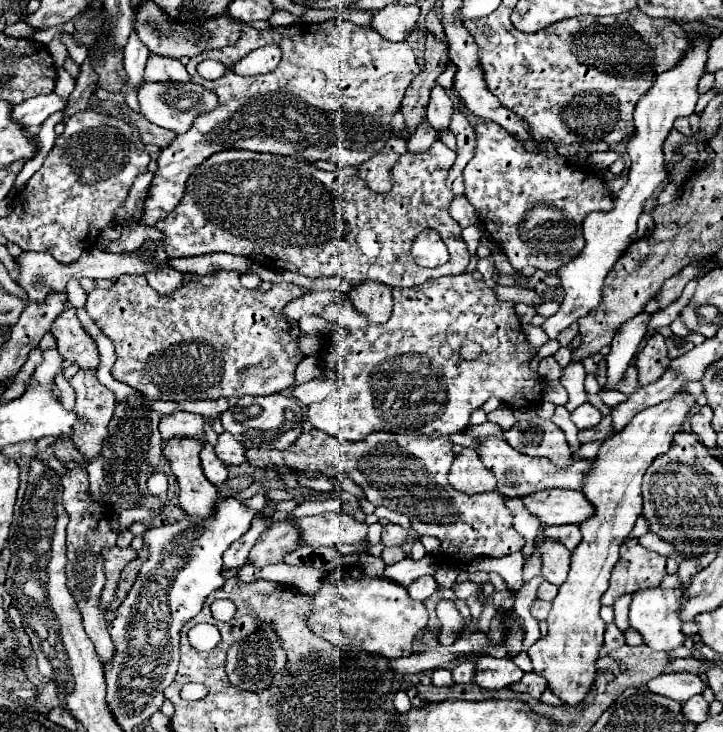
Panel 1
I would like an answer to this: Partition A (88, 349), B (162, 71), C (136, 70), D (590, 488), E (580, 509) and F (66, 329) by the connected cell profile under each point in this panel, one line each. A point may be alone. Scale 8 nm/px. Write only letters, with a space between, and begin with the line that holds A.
A F
B
C
D
E

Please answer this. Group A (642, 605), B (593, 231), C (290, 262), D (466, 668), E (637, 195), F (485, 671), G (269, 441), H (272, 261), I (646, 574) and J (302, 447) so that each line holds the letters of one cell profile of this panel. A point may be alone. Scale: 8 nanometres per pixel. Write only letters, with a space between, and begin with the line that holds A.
A
B E
C H
D
F
G
I
J

